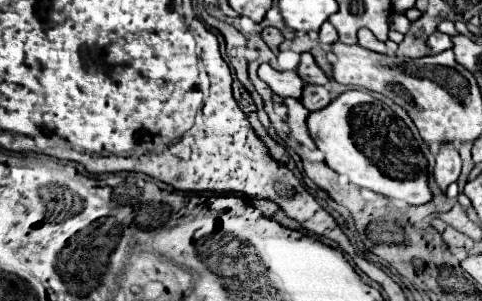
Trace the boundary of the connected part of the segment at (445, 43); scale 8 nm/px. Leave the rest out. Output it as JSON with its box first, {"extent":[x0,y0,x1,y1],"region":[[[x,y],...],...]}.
{"extent":[427,32,453,54],"region":[[[441,32],[431,34],[431,36],[429,36],[429,40],[427,40],[427,44],[429,44],[429,50],[431,50],[433,54],[443,52],[443,50],[449,50],[449,48],[453,46],[451,38],[449,38],[447,34],[441,34]]]}

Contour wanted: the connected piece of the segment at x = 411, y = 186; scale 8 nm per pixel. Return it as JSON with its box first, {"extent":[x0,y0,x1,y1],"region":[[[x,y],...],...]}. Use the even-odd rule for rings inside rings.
{"extent":[307,90,431,204],"region":[[[347,90],[325,108],[307,116],[307,130],[325,154],[325,164],[363,186],[387,198],[407,204],[427,204],[431,192],[427,186],[427,160],[419,150],[407,124],[373,92]]]}

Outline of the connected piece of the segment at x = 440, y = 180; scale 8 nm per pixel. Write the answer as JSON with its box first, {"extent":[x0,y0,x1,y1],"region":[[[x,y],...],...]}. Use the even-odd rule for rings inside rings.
{"extent":[433,144,461,192],"region":[[[443,144],[437,154],[437,162],[435,162],[435,170],[433,170],[435,184],[441,188],[441,192],[445,192],[447,186],[459,178],[459,172],[461,172],[459,152],[455,150],[453,144]]]}

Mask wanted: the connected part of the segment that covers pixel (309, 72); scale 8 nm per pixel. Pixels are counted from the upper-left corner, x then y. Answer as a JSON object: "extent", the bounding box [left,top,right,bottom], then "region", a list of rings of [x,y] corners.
{"extent":[297,54,329,84],"region":[[[301,54],[301,62],[297,66],[297,74],[301,76],[301,80],[305,84],[327,84],[329,78],[323,74],[323,70],[319,66],[315,66],[315,60],[311,54]]]}

